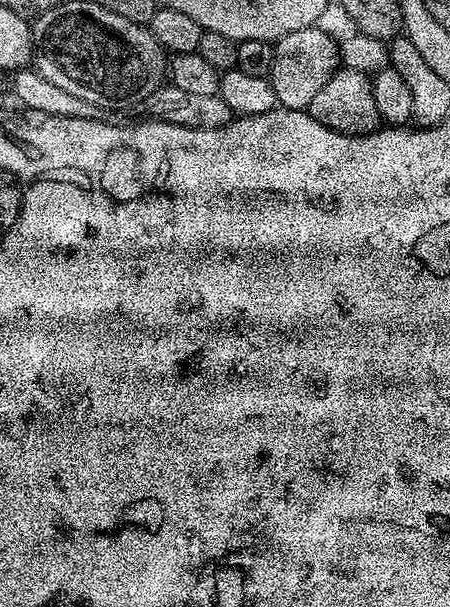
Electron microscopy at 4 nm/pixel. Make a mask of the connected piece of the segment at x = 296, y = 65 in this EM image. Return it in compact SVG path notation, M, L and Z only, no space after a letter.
M316 25L295 29L295 33L287 33L276 40L267 78L275 89L278 104L291 111L306 110L311 97L315 97L315 93L319 93L319 89L323 89L323 85L327 85L329 78L339 70L340 61L339 44Z

